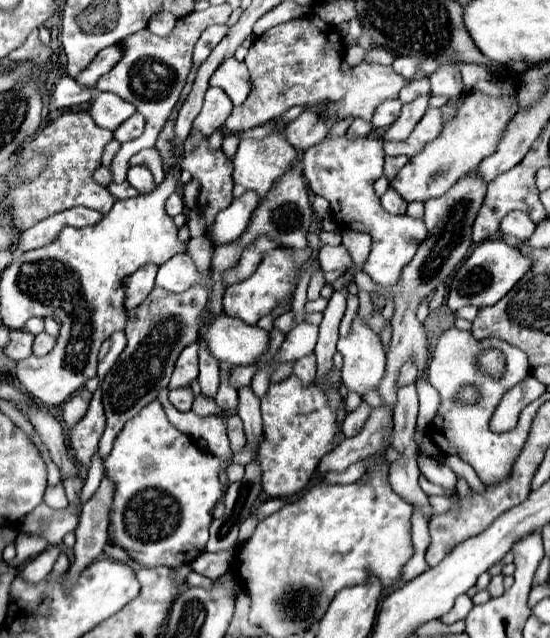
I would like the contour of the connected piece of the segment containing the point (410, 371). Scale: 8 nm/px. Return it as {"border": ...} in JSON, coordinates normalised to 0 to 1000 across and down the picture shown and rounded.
{"border":[[[751,567],[733,571],[733,577],[725,580],[725,592],[722,592],[722,608],[736,605],[736,602],[751,602],[758,596],[758,577]]]}

